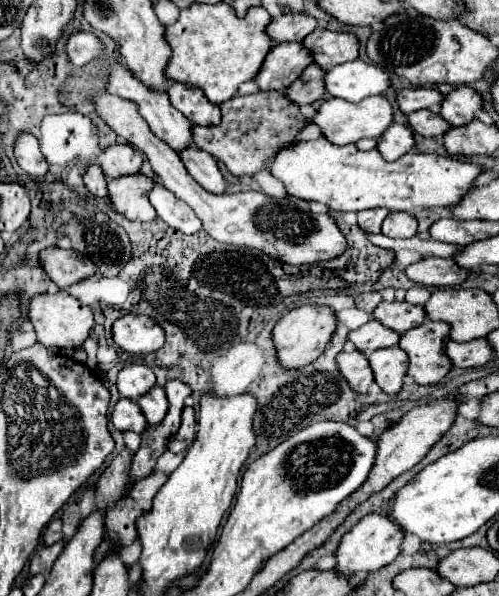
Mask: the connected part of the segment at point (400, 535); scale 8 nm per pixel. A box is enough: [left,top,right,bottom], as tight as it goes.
[336,513,404,575]

